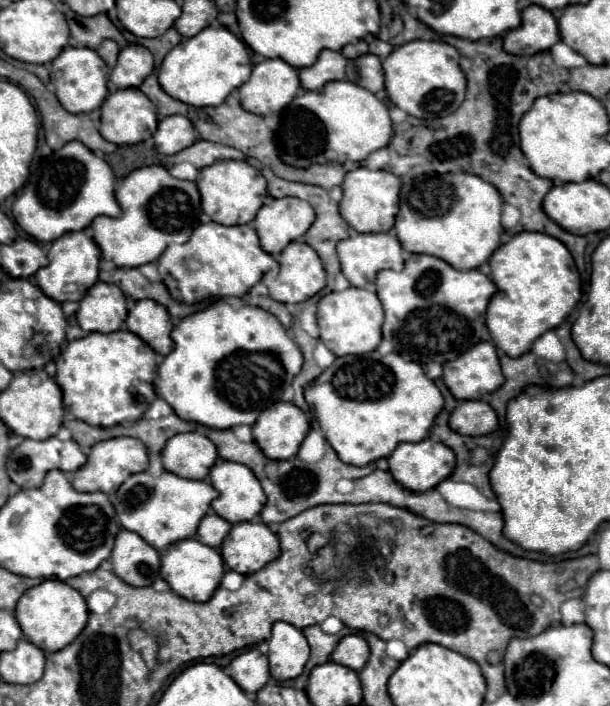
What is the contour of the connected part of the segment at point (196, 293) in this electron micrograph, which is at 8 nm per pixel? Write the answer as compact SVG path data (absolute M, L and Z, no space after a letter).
M210 221L198 225L186 243L170 245L156 261L156 267L174 299L194 303L204 297L242 297L266 271L276 271L278 263L260 249L254 225L226 227Z

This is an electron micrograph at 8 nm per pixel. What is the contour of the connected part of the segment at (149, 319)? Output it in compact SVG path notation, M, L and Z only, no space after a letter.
M152 299L136 301L136 305L128 311L126 327L128 331L136 333L142 341L146 341L156 353L168 355L172 351L172 323L164 305Z

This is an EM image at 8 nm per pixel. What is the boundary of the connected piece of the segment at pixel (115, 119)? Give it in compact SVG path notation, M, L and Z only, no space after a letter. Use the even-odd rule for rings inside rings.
M122 89L116 93L110 93L100 107L102 111L102 125L100 135L116 145L136 145L140 141L150 139L156 133L156 107L154 103L140 91L140 89Z

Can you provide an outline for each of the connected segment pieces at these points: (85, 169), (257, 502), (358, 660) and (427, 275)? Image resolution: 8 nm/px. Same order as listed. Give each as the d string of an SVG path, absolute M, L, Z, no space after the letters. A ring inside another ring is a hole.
M70 141L50 157L36 157L32 173L12 205L12 215L20 229L40 243L54 241L66 231L82 231L100 217L120 217L114 197L116 177L110 165L80 141Z
M220 461L212 467L210 483L220 493L220 497L212 501L212 509L226 521L252 521L260 515L266 497L260 481L256 481L256 475L246 465Z
M346 635L340 639L332 653L332 661L344 667L350 667L354 671L360 671L370 657L368 643L360 635Z
M412 255L402 271L380 271L378 299L384 305L382 335L406 359L416 363L446 363L472 349L482 337L484 313L496 293L492 279L478 269L458 271L432 255Z

